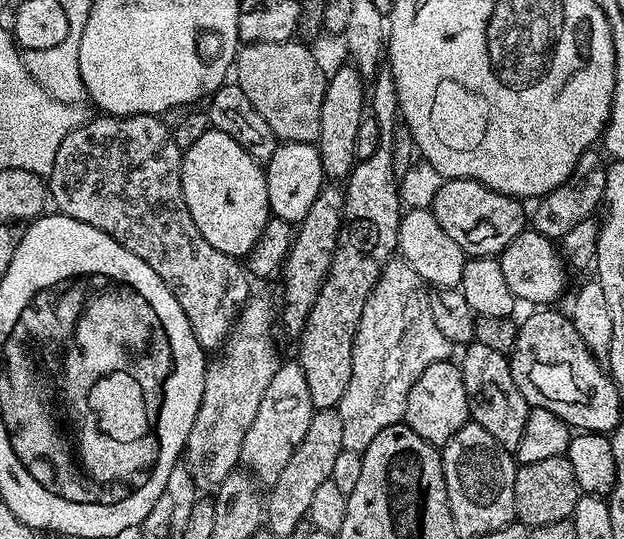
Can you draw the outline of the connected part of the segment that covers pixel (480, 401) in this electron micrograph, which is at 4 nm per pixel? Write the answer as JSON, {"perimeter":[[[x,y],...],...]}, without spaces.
{"perimeter":[[[475,342],[463,349],[464,357],[458,360],[462,382],[466,386],[468,399],[468,415],[471,423],[482,426],[503,448],[514,450],[518,442],[522,442],[522,434],[526,430],[526,418],[530,406],[526,398],[514,383],[514,374],[510,374],[508,356],[498,354],[498,350],[489,350]]]}

